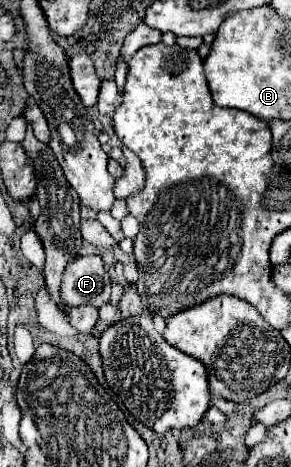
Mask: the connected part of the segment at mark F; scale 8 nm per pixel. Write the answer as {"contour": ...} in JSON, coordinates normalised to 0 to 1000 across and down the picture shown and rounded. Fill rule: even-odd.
{"contour":[[[278,546],[230,563],[210,597],[210,640],[230,657],[361,653],[381,632],[381,593],[340,546]]]}

